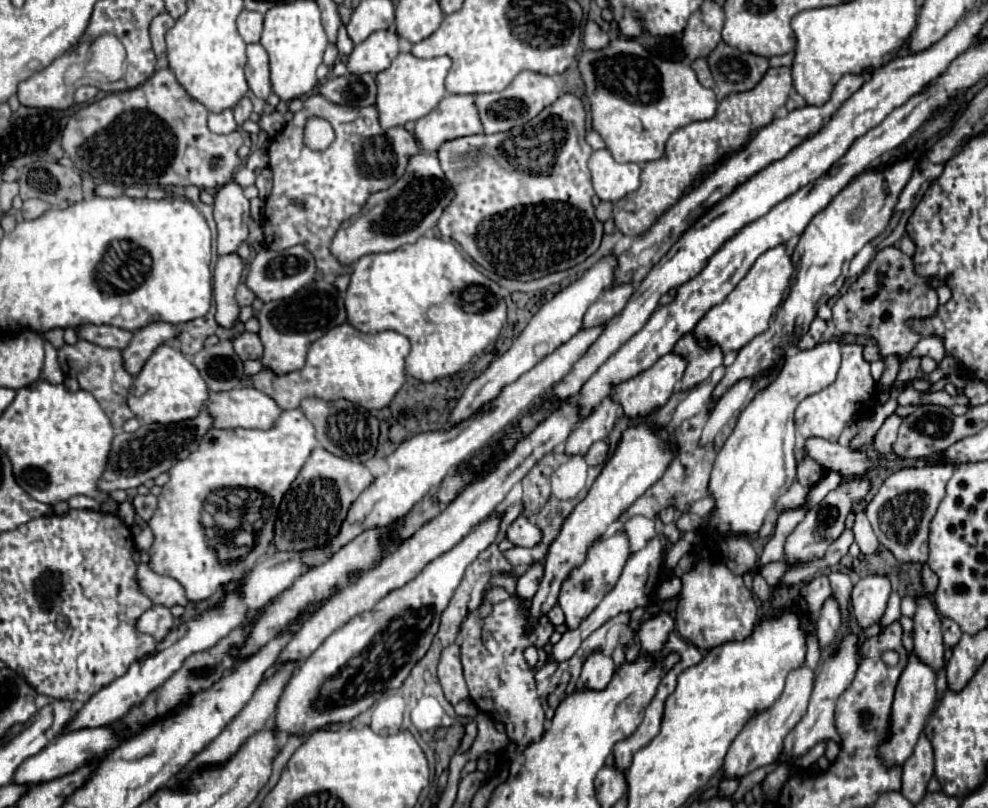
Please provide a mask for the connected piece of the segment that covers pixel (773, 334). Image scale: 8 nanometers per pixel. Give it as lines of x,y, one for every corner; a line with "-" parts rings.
909,154
909,158
905,158
905,162
897,162
897,166
877,166
859,174
853,182
849,182
847,188
841,190
841,194
837,194
831,200
831,204
823,212
819,212
809,222
793,252
795,272
791,286
785,294
783,304
771,318
769,330
759,334
739,350
737,360
731,366
727,366
723,380
715,386
713,398
721,398
737,380
755,378
765,368
773,366
781,358
781,346
795,346
797,340
809,330
809,324
813,322
817,308
841,290
843,282
849,276
849,264
855,258
855,254
889,226
889,220
895,212
903,188
907,186
913,172
919,168
917,156
919,154

